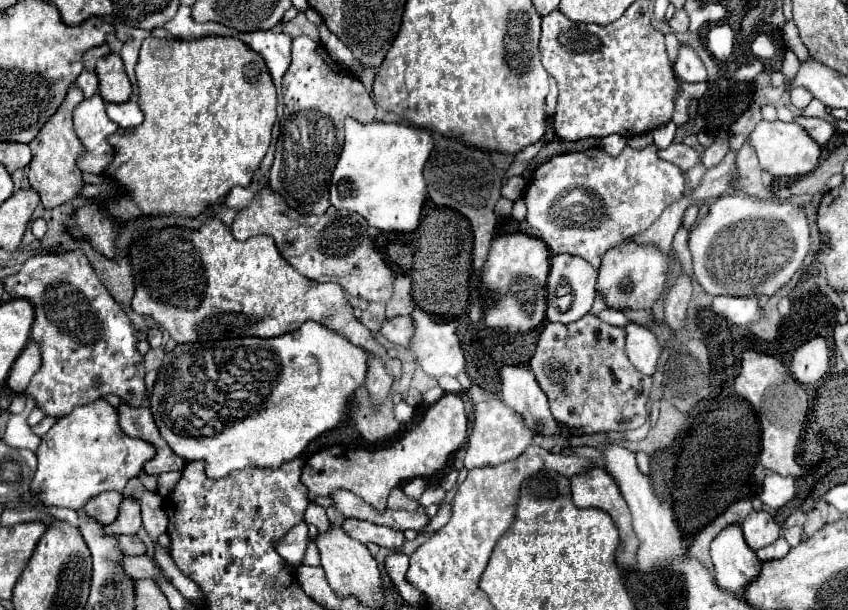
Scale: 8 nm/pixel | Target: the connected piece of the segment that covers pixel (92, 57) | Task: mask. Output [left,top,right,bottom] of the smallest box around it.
[84,44,110,70]

